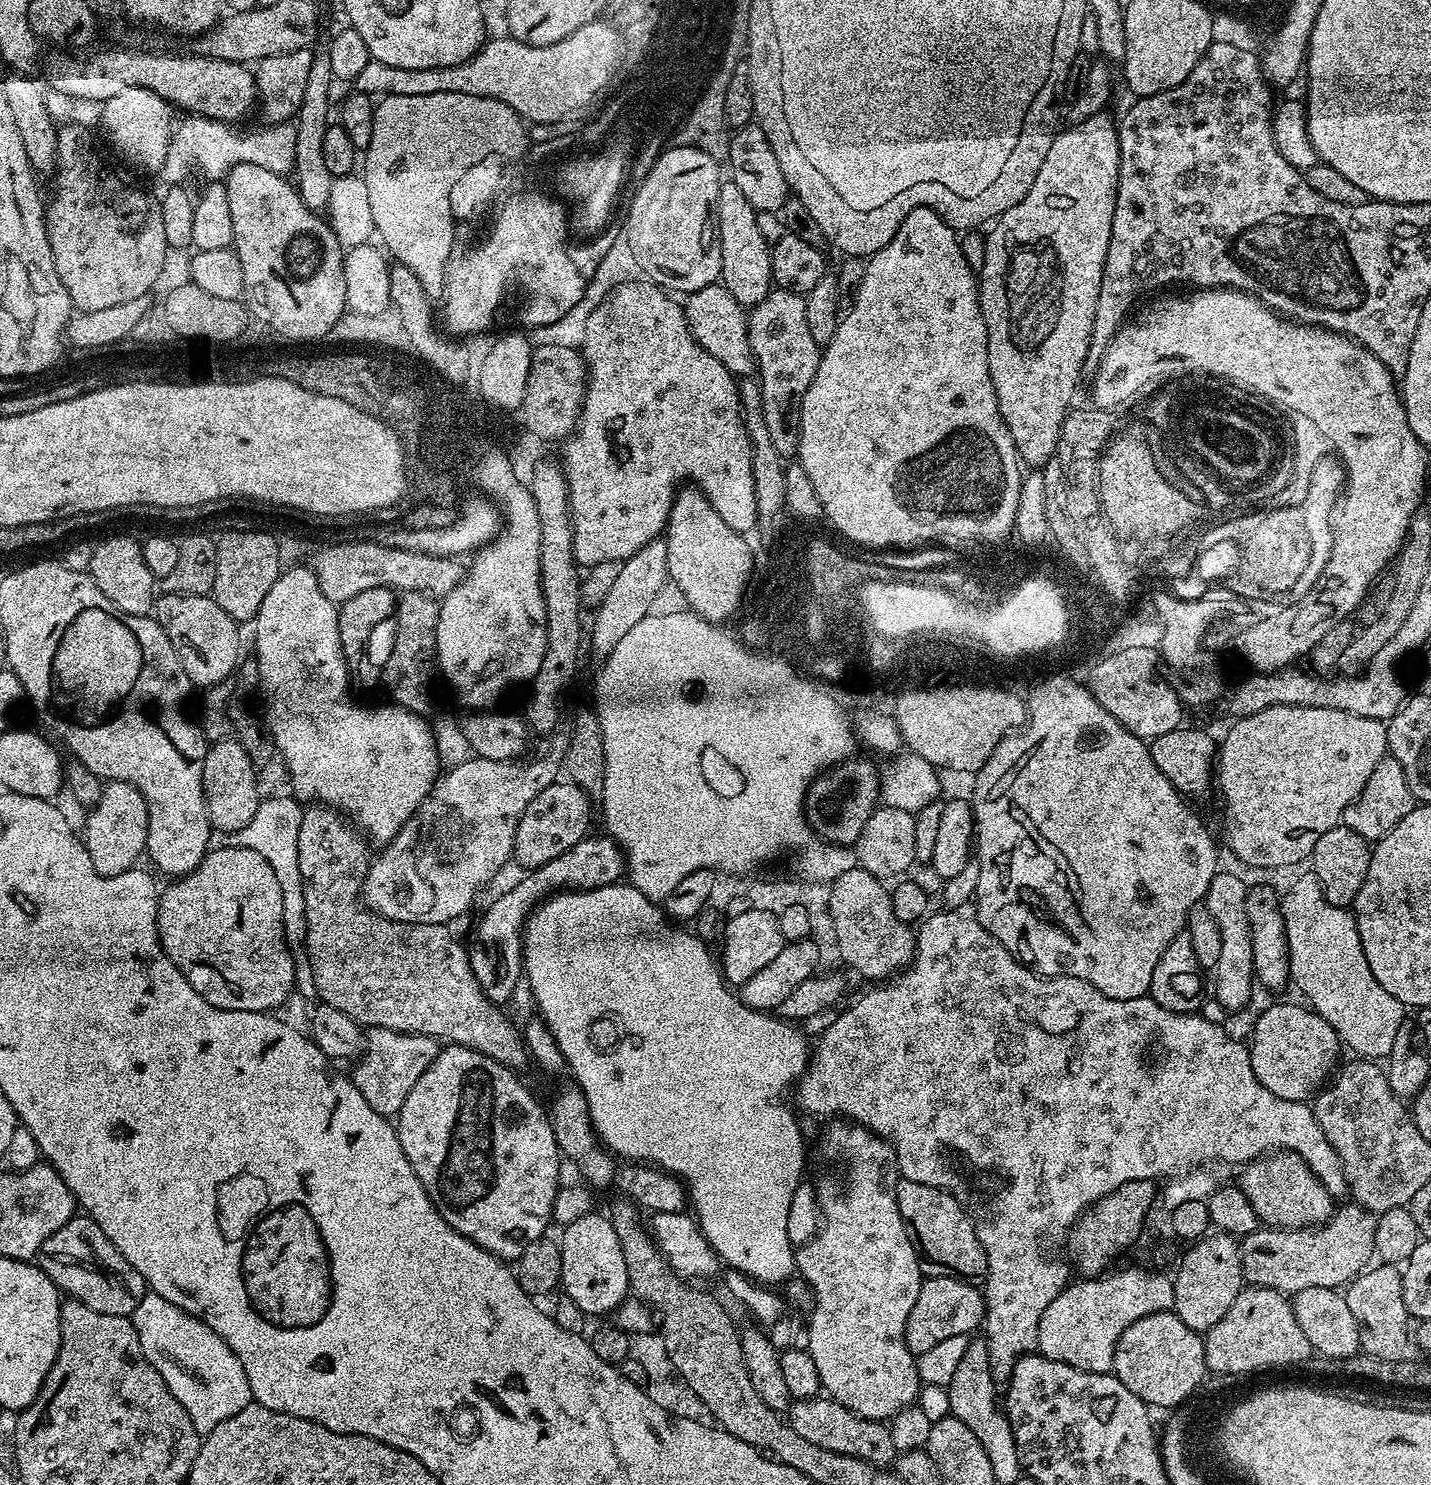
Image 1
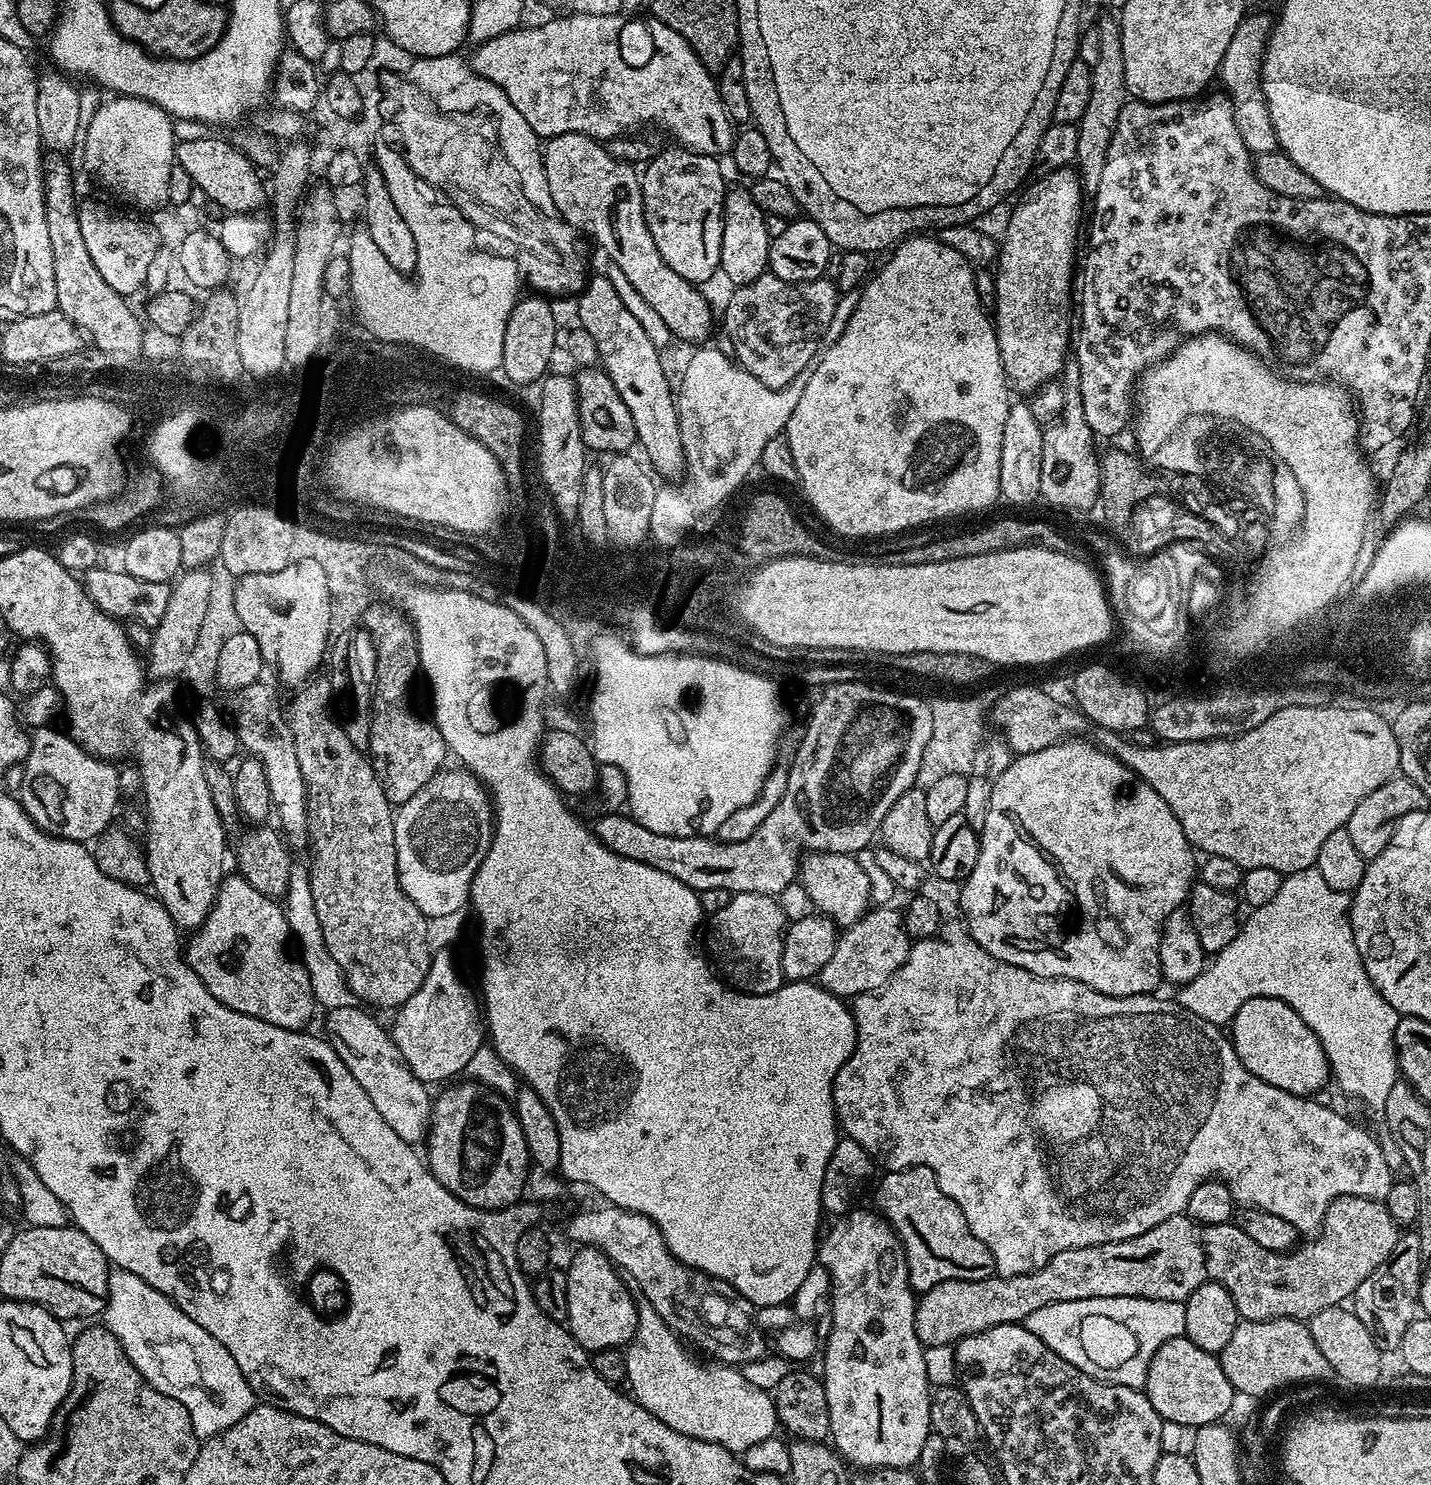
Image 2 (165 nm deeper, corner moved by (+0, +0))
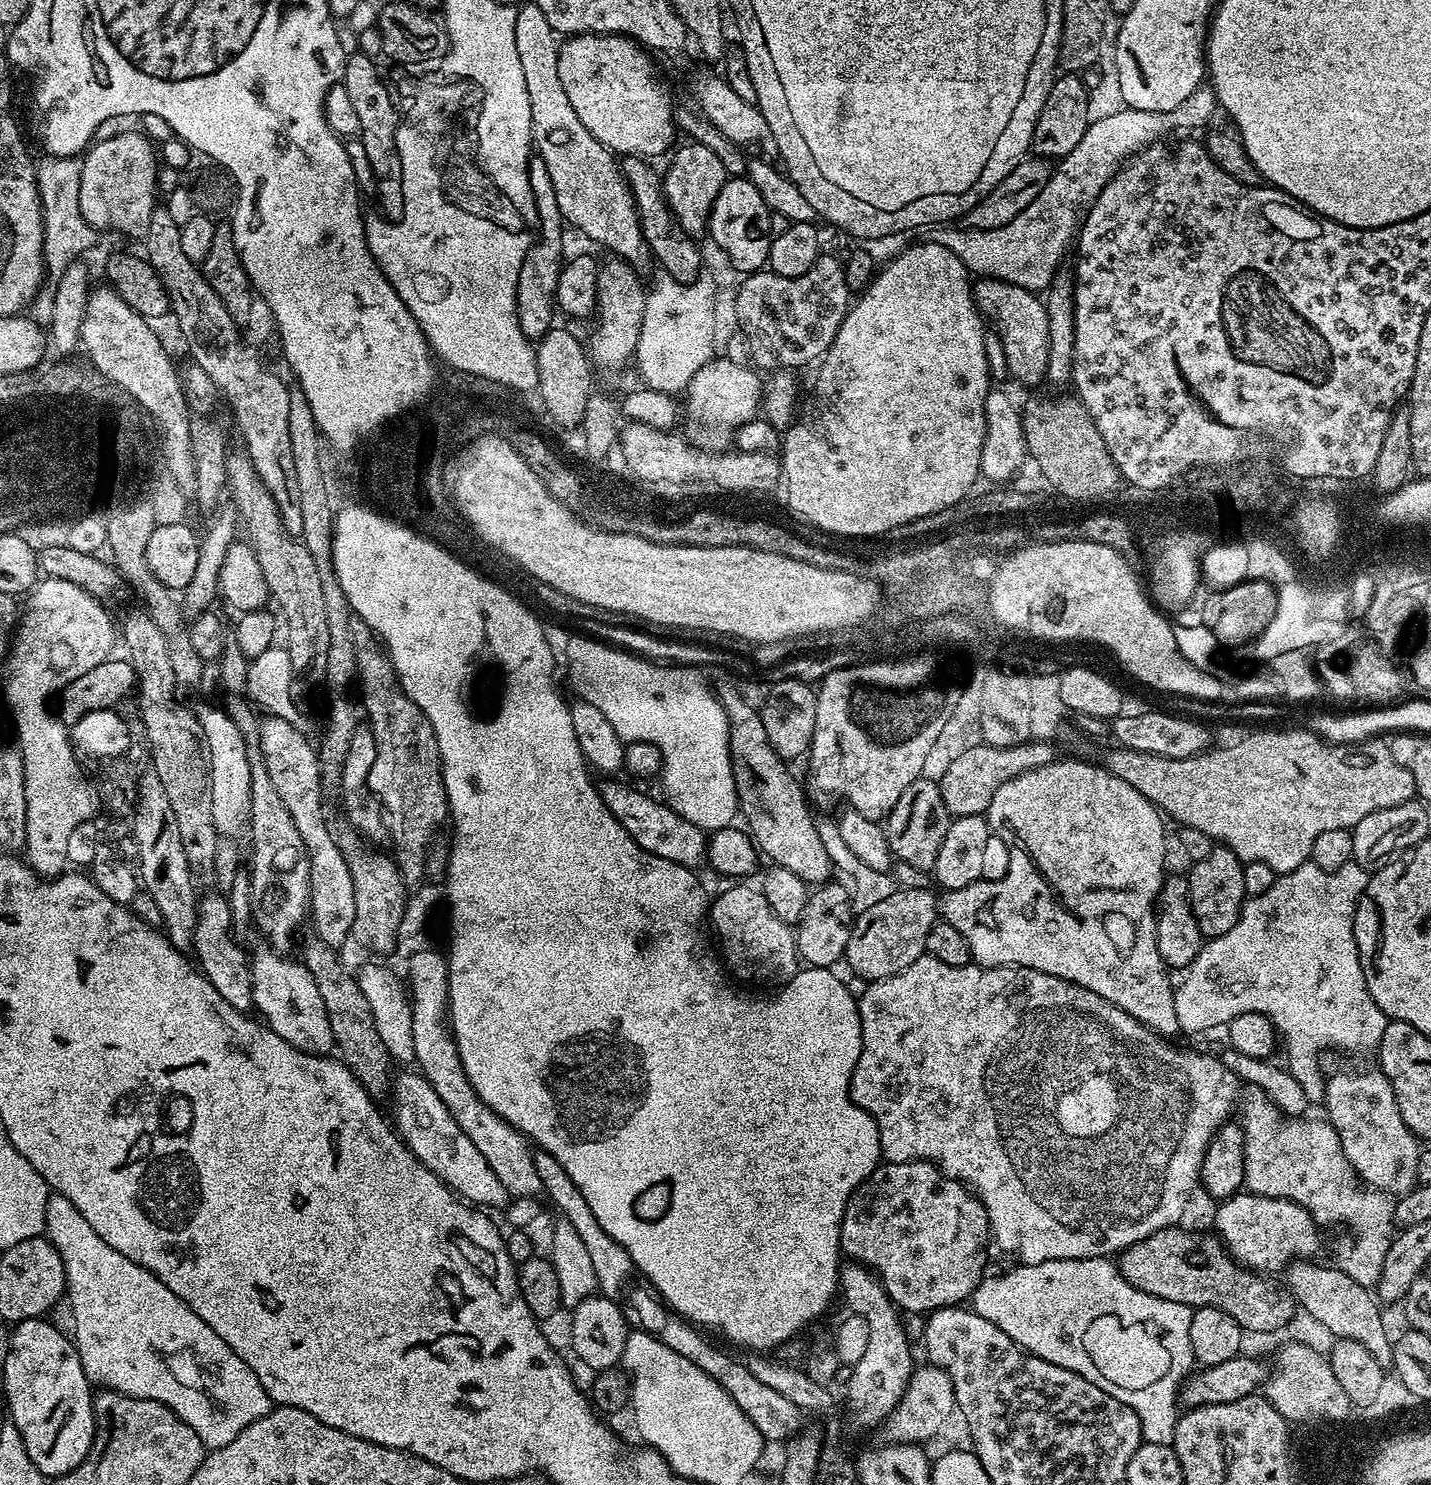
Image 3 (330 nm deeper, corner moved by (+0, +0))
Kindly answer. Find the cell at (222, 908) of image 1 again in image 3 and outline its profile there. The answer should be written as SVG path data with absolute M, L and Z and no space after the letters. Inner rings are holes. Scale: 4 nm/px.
M268 946L263 948L250 960L253 1009L257 1013L260 1011L263 1023L272 1028L278 1038L290 1042L290 1046L315 1056L331 1053L334 1041L327 1020L326 1005L322 1002L321 993L310 970L299 959L291 960L291 955L281 954Z

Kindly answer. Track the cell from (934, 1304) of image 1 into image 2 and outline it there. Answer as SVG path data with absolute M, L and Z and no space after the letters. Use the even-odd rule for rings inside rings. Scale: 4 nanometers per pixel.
M1343 1196L1335 1200L1326 1210L1324 1222L1320 1226L1319 1233L1305 1239L1308 1240L1305 1244L1303 1241L1290 1252L1262 1250L1262 1246L1258 1246L1258 1242L1254 1242L1254 1238L1250 1238L1250 1234L1246 1234L1240 1229L1239 1223L1200 1224L1197 1220L1190 1219L1187 1214L1181 1214L1174 1218L1166 1218L1166 1222L1158 1222L1158 1226L1146 1230L1146 1234L1138 1234L1138 1238L1126 1238L1122 1242L1106 1242L1102 1246L1082 1246L1081 1248L1062 1250L1062 1254L1054 1254L1054 1258L1050 1258L1050 1262L1046 1262L1046 1266L1042 1266L1039 1270L1030 1274L1005 1277L993 1274L981 1280L942 1282L938 1286L934 1286L930 1291L923 1293L917 1299L914 1330L918 1334L920 1343L925 1348L946 1346L948 1344L955 1345L957 1340L973 1336L982 1330L990 1330L994 1326L1002 1326L1003 1324L1019 1324L1027 1321L1028 1316L1034 1314L1034 1310L1042 1310L1042 1306L1054 1306L1054 1302L1078 1302L1082 1298L1150 1298L1151 1300L1165 1300L1166 1302L1183 1302L1188 1299L1190 1294L1194 1294L1194 1290L1198 1290L1198 1286L1203 1284L1222 1285L1230 1294L1230 1298L1234 1298L1236 1314L1240 1320L1277 1320L1278 1318L1286 1318L1287 1320L1307 1322L1312 1319L1314 1314L1318 1314L1318 1310L1335 1308L1343 1305L1347 1301L1344 1300L1347 1296L1348 1299L1355 1297L1358 1286L1362 1286L1362 1282L1366 1282L1366 1278L1370 1278L1370 1274L1374 1274L1374 1270L1378 1270L1378 1266L1382 1266L1382 1262L1386 1262L1390 1258L1390 1254L1394 1250L1396 1243L1400 1241L1401 1235L1401 1225L1396 1223L1396 1219L1390 1214L1390 1210L1384 1205L1383 1200L1371 1200L1370 1198L1358 1198L1357 1196Z

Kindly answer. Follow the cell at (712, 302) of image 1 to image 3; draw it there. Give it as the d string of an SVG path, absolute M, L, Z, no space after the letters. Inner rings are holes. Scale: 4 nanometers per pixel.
M524 2L516 9L517 25L515 27L515 45L522 60L523 78L526 82L527 93L530 96L531 125L535 155L546 162L546 171L550 173L550 182L554 182L554 194L558 197L558 210L564 215L565 221L572 224L584 236L589 236L596 244L609 248L613 257L619 257L625 263L631 264L637 270L643 270L650 263L648 244L643 238L643 228L640 225L639 212L627 184L621 165L617 157L574 114L574 106L570 106L570 98L566 98L566 90L562 87L562 77L558 74L558 58L560 57L560 44L558 34L546 22L542 10L531 2Z

